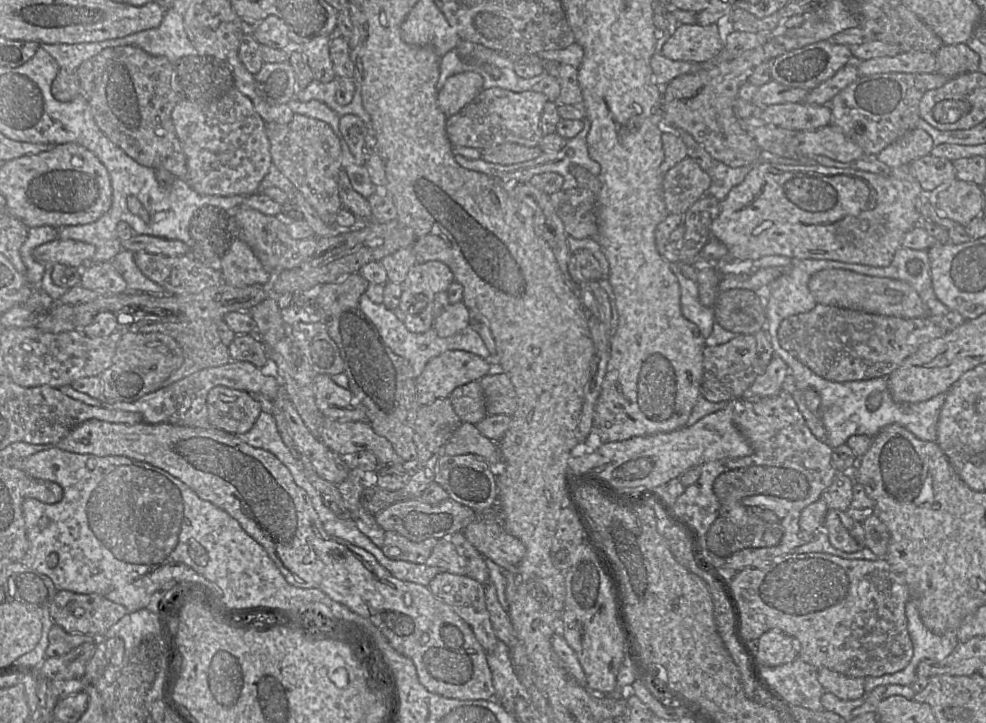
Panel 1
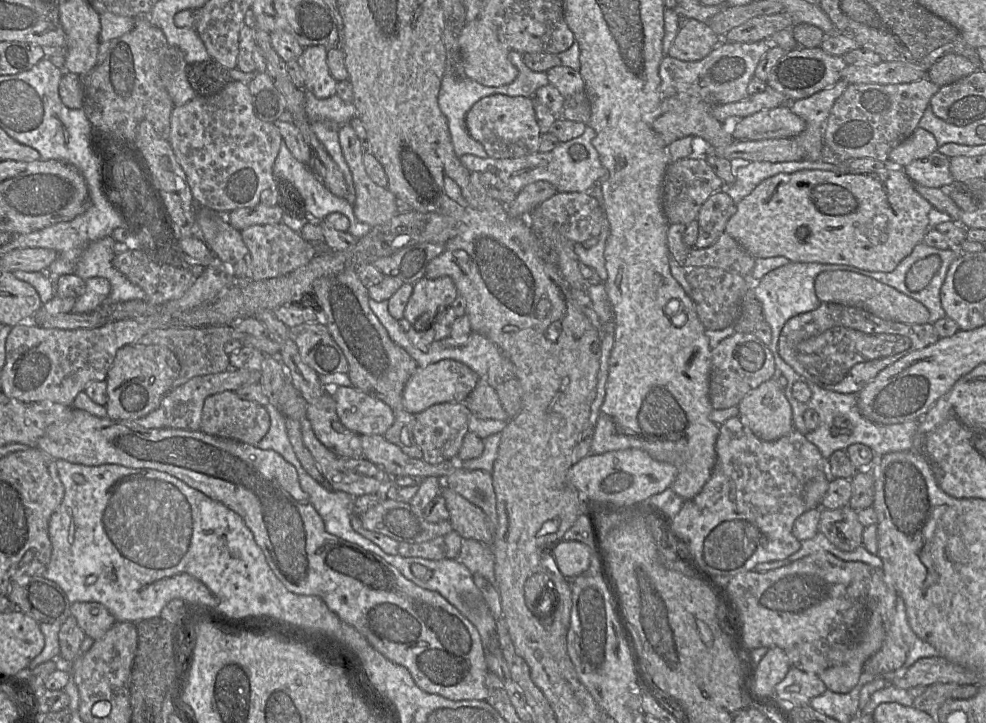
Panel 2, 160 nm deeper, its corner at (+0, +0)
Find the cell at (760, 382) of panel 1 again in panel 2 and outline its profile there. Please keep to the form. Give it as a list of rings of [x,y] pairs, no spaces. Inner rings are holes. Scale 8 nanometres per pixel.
[[[775,378],[750,391],[737,406],[743,424],[763,441],[775,441],[794,429],[791,406]]]

